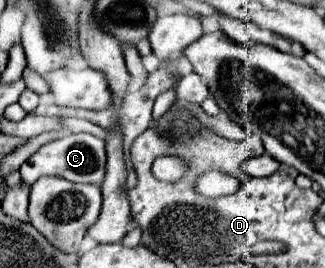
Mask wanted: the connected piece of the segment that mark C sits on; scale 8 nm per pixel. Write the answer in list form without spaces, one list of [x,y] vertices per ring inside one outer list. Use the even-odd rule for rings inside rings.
[[[69,134],[65,138],[43,144],[25,164],[21,164],[21,178],[33,184],[41,176],[59,176],[69,182],[85,182],[101,186],[105,178],[105,142],[93,134]]]

